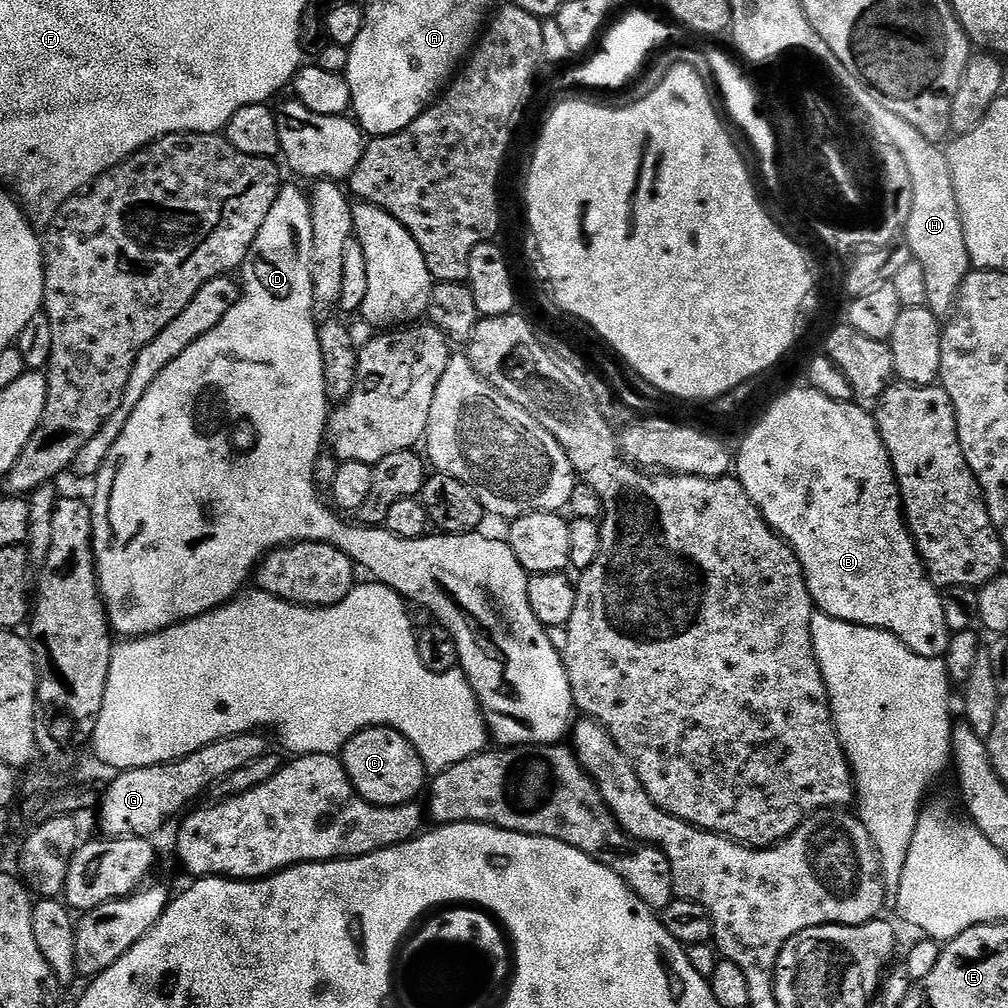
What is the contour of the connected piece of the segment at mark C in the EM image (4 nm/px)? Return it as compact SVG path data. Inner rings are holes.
M367 728L358 733L345 746L342 753L344 769L350 782L363 800L369 800L380 808L393 808L399 804L410 804L416 795L426 788L426 769L418 750L398 730L389 728Z

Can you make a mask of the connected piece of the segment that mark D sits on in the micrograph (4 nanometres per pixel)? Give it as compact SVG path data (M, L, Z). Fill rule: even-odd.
M281 198L274 202L274 206L270 210L270 214L266 218L266 222L262 222L262 230L258 230L258 238L252 243L252 249L248 252L248 258L242 265L242 273L244 272L244 284L242 280L242 291L239 300L234 307L226 314L226 318L222 318L222 322L218 322L218 326L214 330L210 330L206 334L202 334L202 338L198 338L198 342L194 342L182 350L182 354L178 354L178 358L174 362L170 362L170 366L166 366L162 370L162 374L158 374L158 378L150 381L146 394L142 398L142 402L138 402L138 406L134 410L134 414L130 414L130 418L126 422L126 426L122 430L122 434L118 434L118 442L114 442L114 446L110 450L110 454L104 463L104 472L116 472L112 476L112 489L108 492L108 508L104 504L98 502L92 504L92 546L96 553L96 579L100 582L100 594L104 598L104 607L108 609L108 622L112 625L112 631L120 638L135 638L137 636L149 636L151 632L160 632L163 628L169 628L180 623L181 620L192 620L195 616L200 616L204 612L212 612L215 608L220 608L223 604L227 604L229 600L237 595L238 590L244 583L249 583L250 577L253 575L254 569L259 565L260 561L273 552L276 548L282 548L286 544L304 544L310 542L318 542L319 544L333 544L338 550L342 550L352 559L353 565L357 569L369 572L373 581L382 583L387 588L392 588L397 594L403 596L405 601L411 602L413 605L430 610L436 616L437 621L448 631L454 638L454 642L458 646L458 658L460 659L458 668L463 672L464 677L468 680L476 700L480 703L481 709L486 716L486 727L493 741L497 740L500 746L531 746L534 744L559 744L569 735L570 729L574 724L574 705L572 702L572 691L570 690L570 680L566 674L566 666L564 665L564 657L561 649L551 640L549 633L544 625L538 622L538 618L534 614L534 610L530 606L530 598L528 597L528 578L529 573L524 571L523 566L518 562L518 558L514 558L514 550L503 539L491 540L488 536L480 536L479 531L465 532L463 536L450 536L447 534L425 534L419 536L417 540L410 538L398 538L393 532L388 531L383 526L361 526L359 523L347 524L327 503L326 505L320 501L321 493L318 491L315 468L316 460L320 457L320 453L326 444L326 433L328 431L328 417L330 415L330 405L326 398L326 382L324 381L324 367L322 366L322 350L320 349L320 333L318 331L318 320L312 317L312 312L316 308L316 299L314 298L314 290L312 289L312 239L314 238L314 230L312 229L312 219L310 218L310 210L300 201L287 200Z

